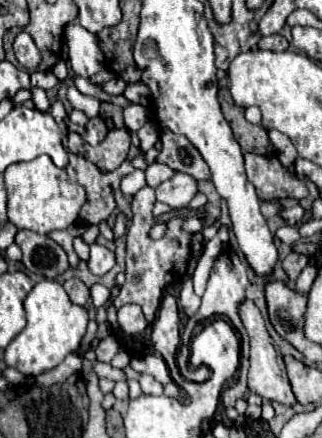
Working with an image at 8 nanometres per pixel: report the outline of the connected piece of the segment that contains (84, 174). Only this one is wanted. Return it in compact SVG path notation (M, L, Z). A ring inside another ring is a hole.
M79 158L77 162L77 182L87 190L87 204L83 204L79 218L87 220L89 224L99 224L115 210L115 198L113 190L119 188L119 182L123 176L131 174L135 168L129 160L125 160L117 170L101 172L93 162Z

